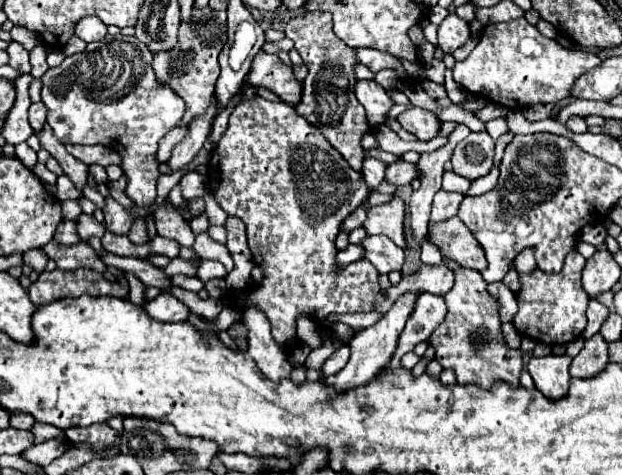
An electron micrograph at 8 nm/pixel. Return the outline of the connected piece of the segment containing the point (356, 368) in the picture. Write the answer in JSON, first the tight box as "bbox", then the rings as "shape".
{"bbox":[323,293,419,393],"shape":[[[405,293],[401,299],[397,299],[397,303],[383,315],[381,321],[377,321],[373,327],[357,333],[349,347],[351,347],[351,357],[345,365],[345,369],[341,369],[341,373],[335,373],[335,375],[329,375],[329,377],[323,377],[323,383],[333,387],[337,393],[345,393],[349,389],[355,389],[355,387],[361,387],[361,385],[367,385],[381,367],[385,367],[389,363],[389,357],[393,355],[393,349],[397,347],[397,337],[399,333],[403,331],[411,311],[413,311],[413,305],[415,305],[415,299],[417,299],[419,293]]]}

